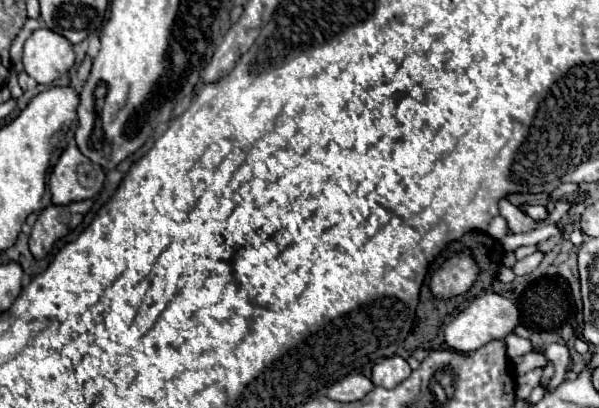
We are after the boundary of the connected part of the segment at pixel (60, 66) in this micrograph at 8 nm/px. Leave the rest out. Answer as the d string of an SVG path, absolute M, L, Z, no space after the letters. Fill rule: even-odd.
M37 29L25 41L21 61L31 79L49 85L71 69L75 53L73 45L65 37L49 29Z

